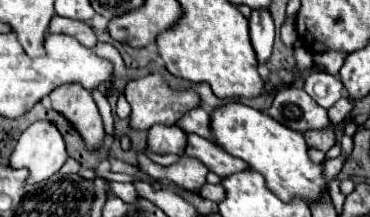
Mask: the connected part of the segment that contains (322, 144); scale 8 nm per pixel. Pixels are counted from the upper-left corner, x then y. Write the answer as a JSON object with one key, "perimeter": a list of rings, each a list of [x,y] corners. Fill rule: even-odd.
{"perimeter":[[[310,130],[310,132],[302,132],[308,148],[316,148],[322,152],[328,152],[336,138],[334,138],[334,130]]]}

